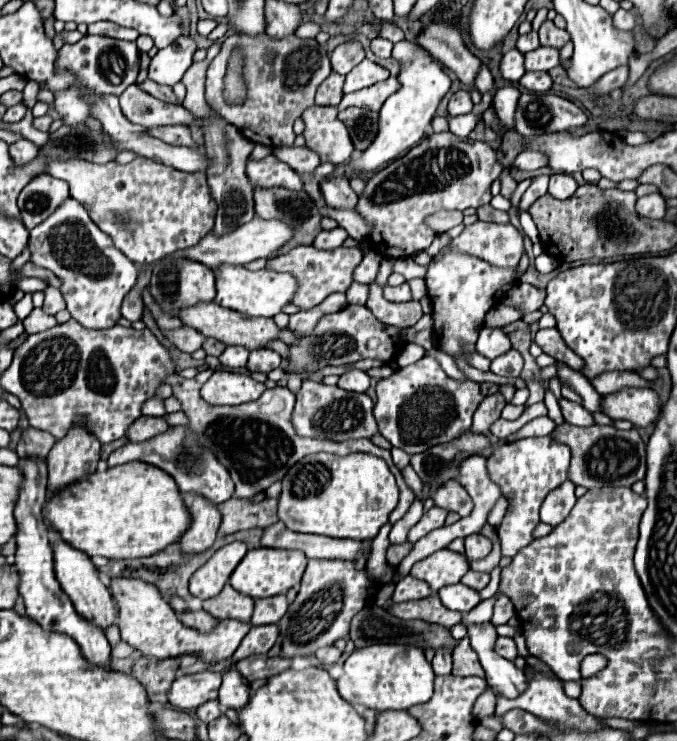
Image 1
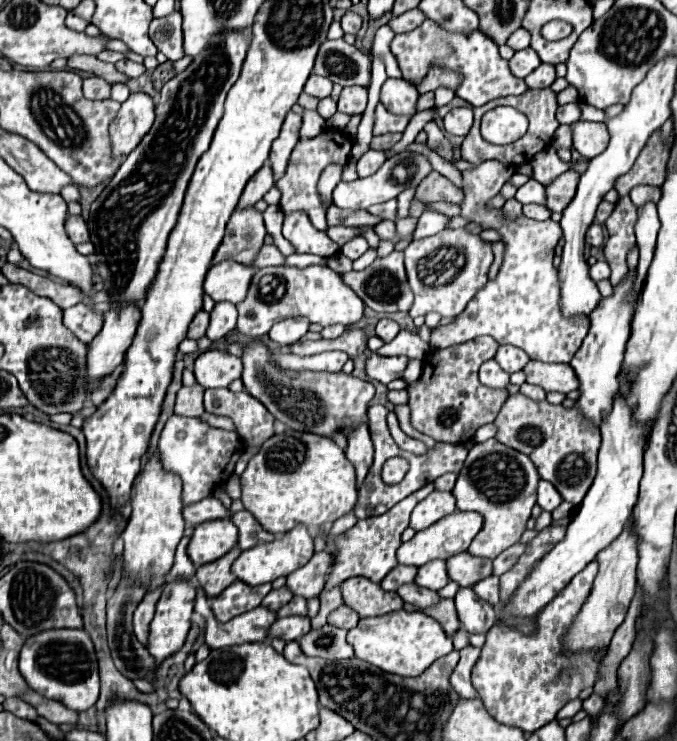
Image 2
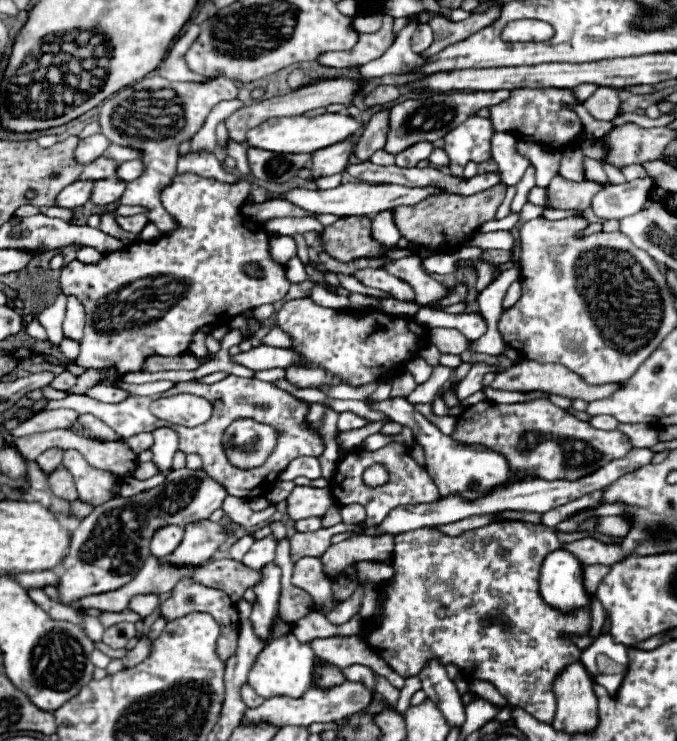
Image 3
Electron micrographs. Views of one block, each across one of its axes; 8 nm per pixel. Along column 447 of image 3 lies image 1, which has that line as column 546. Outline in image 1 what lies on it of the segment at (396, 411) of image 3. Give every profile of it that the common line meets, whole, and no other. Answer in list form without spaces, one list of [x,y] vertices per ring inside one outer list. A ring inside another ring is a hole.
[[[536,436],[524,438],[514,444],[502,444],[494,448],[492,456],[488,456],[488,472],[490,478],[500,484],[504,496],[510,500],[510,512],[506,512],[502,524],[498,526],[498,536],[502,544],[502,556],[514,556],[520,548],[532,542],[532,530],[536,528],[538,510],[548,492],[558,488],[568,480],[568,464],[570,464],[570,448],[552,440],[552,436]]]

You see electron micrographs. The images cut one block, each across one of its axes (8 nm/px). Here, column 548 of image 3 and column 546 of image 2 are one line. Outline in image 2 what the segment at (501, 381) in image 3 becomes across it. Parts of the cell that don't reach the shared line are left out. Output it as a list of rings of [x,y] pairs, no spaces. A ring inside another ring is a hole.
[[[530,360],[528,368],[524,368],[526,382],[544,388],[546,392],[568,394],[578,388],[578,378],[570,364],[546,364],[538,360]]]

